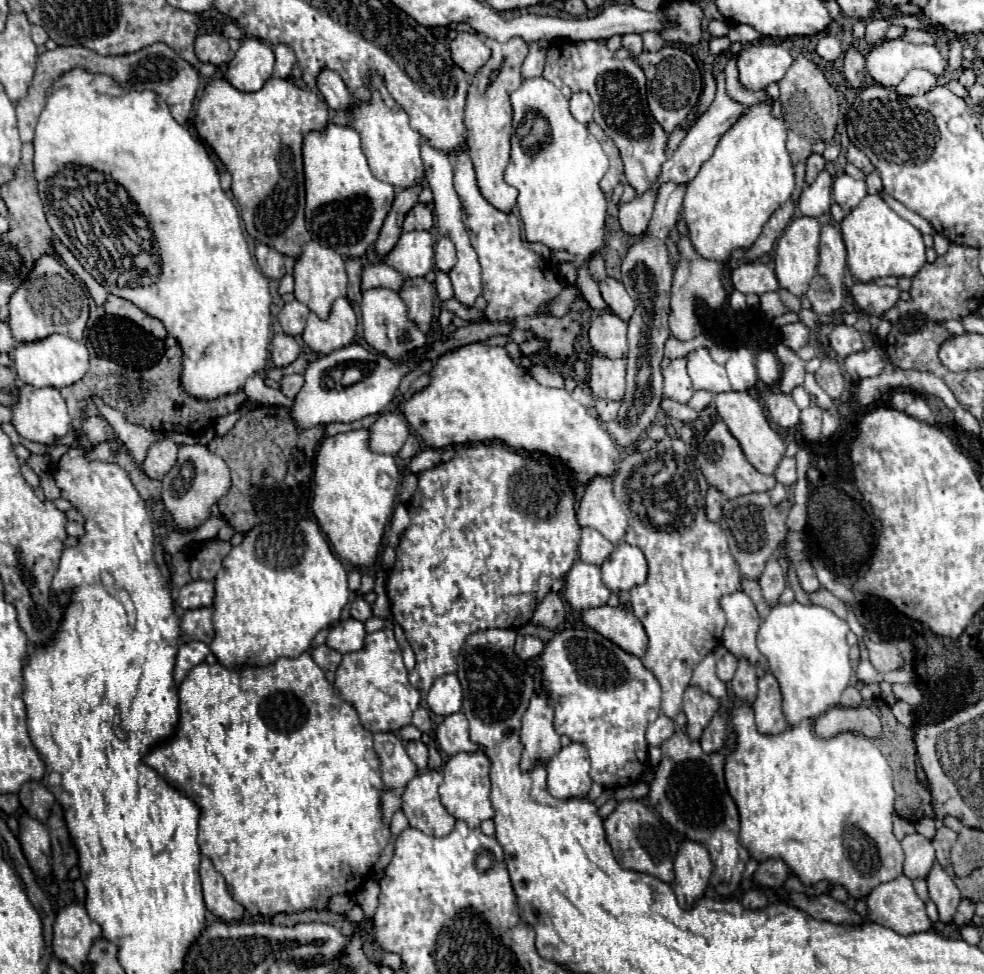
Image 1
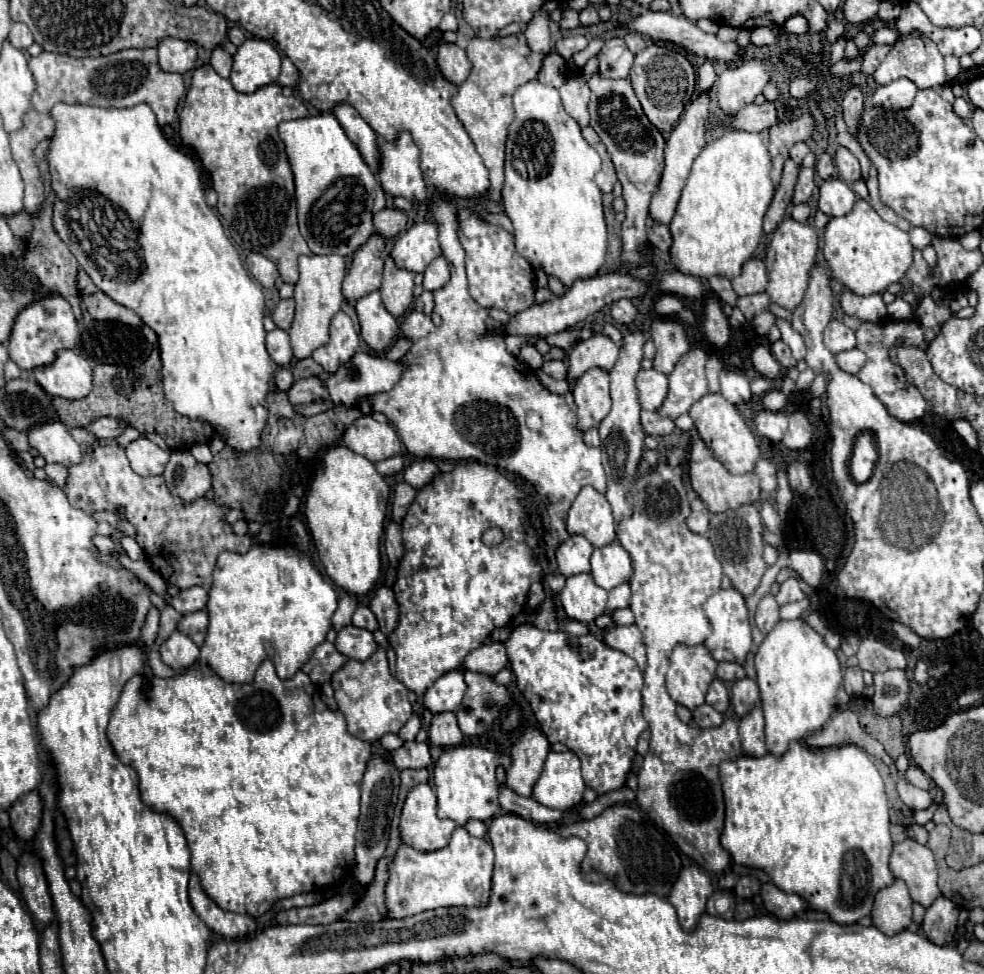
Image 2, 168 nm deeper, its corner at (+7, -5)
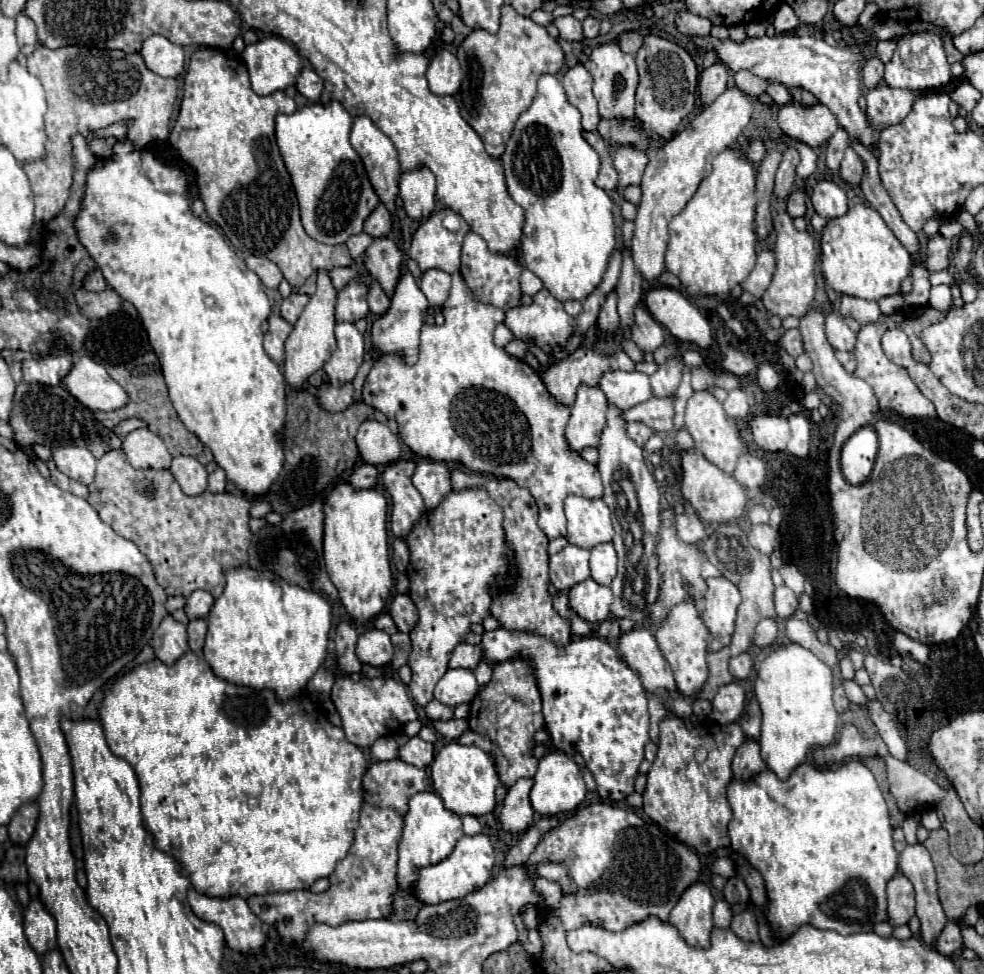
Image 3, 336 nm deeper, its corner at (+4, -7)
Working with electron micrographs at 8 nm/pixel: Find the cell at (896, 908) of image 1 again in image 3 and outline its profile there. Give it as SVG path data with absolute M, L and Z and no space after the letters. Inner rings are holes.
M896 871L896 875L888 881L886 887L888 895L888 923L892 927L908 923L908 919L914 915L916 899L914 899L914 887L902 871Z

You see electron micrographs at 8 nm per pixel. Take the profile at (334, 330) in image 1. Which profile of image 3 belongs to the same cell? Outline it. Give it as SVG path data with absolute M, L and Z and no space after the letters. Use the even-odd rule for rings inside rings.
M336 323L336 351L324 365L326 375L334 387L340 387L354 379L358 367L362 365L364 339L354 327L354 323Z

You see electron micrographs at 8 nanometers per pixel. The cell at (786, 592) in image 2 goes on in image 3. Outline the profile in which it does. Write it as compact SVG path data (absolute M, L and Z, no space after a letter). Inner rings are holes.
M786 585L776 587L776 593L774 593L774 603L776 603L776 613L778 613L778 619L782 619L782 621L790 619L790 617L796 613L796 607L798 607L798 599L796 599L794 591L792 591L792 589L788 589Z

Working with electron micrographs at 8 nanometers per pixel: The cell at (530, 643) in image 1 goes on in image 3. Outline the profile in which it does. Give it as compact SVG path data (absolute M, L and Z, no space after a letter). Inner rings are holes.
M460 643L460 645L456 645L454 651L452 651L452 657L450 657L448 667L450 667L450 669L464 667L464 669L472 669L472 671L474 671L480 659L484 659L484 655L482 655L482 649L480 649L478 645Z

